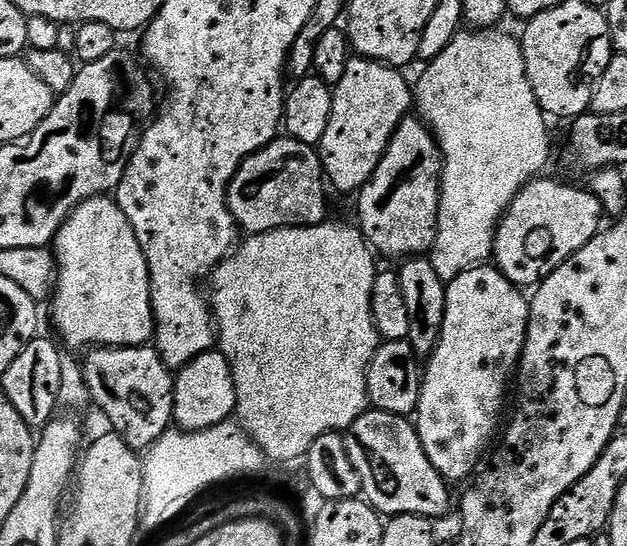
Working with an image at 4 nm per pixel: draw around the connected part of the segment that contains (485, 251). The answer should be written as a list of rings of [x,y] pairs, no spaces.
[[[461,29],[445,45],[445,50],[439,53],[435,59],[426,64],[423,76],[413,87],[413,107],[418,118],[426,123],[435,140],[439,142],[439,151],[443,155],[443,177],[439,180],[439,220],[437,221],[437,237],[435,245],[429,252],[429,258],[433,269],[437,269],[437,277],[445,284],[452,283],[461,273],[469,269],[486,264],[492,258],[495,250],[495,231],[499,227],[499,221],[503,218],[509,204],[519,196],[519,191],[540,174],[539,171],[547,163],[547,158],[551,155],[551,139],[547,136],[547,123],[537,97],[533,93],[530,81],[527,80],[527,70],[525,69],[525,57],[523,56],[523,45],[518,38],[515,39],[503,29]]]

